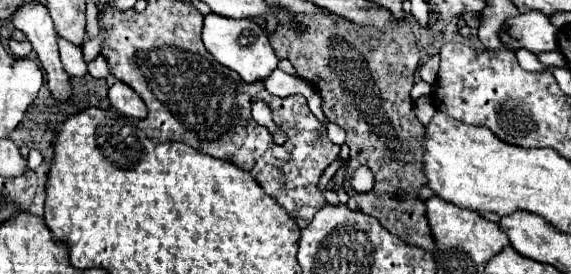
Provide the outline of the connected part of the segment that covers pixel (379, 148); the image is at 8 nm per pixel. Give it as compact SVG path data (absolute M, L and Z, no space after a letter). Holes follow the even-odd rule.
M315 16L305 36L297 36L295 32L289 32L289 28L277 28L269 40L275 54L279 58L291 60L291 64L297 70L297 76L301 76L303 80L311 82L317 88L317 92L323 98L325 116L345 130L347 146L351 148L351 154L349 154L351 162L349 162L349 170L345 174L343 186L347 194L359 204L361 212L377 218L389 232L393 232L401 240L413 246L419 246L427 252L435 252L437 244L431 234L425 202L417 196L419 188L427 184L425 164L423 164L425 126L415 116L413 100L409 96L413 88L413 80L415 80L415 68L419 66L417 40L409 24L403 24L399 28L389 28L389 30L377 30L377 28L365 28L365 26L353 24L341 16L333 16L333 18ZM359 166L367 166L375 176L373 190L365 194L355 192L351 188L351 174Z

